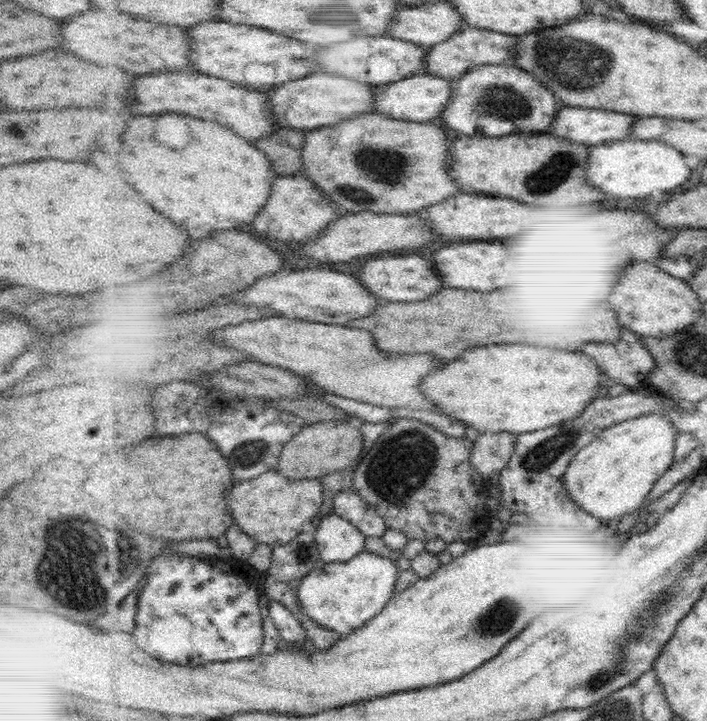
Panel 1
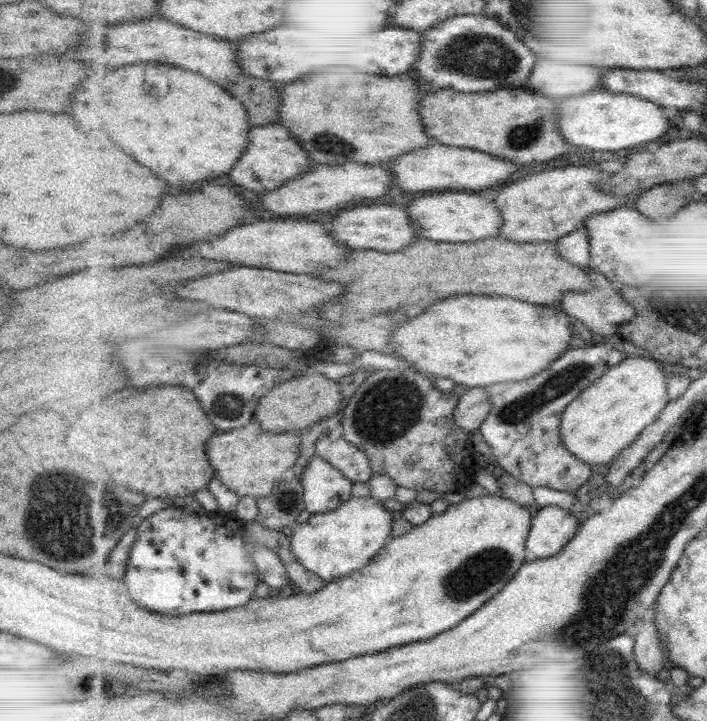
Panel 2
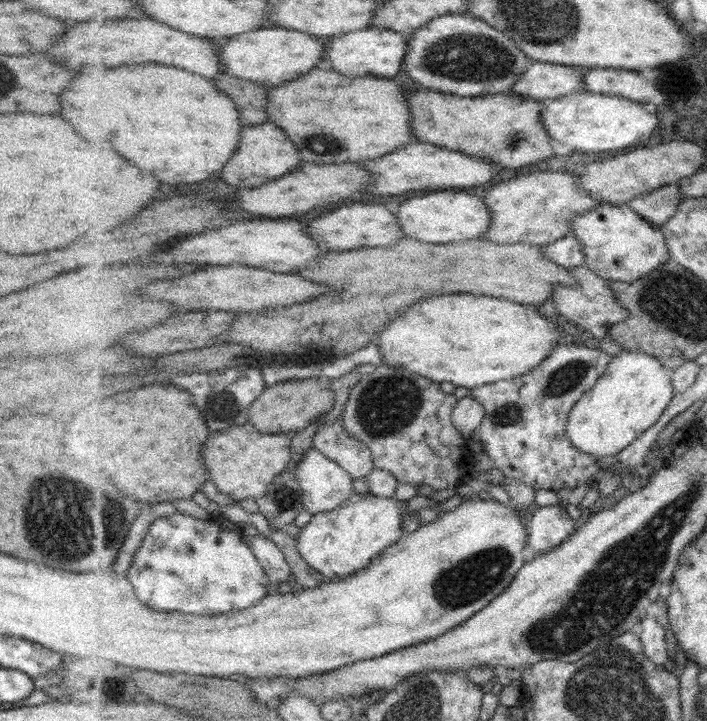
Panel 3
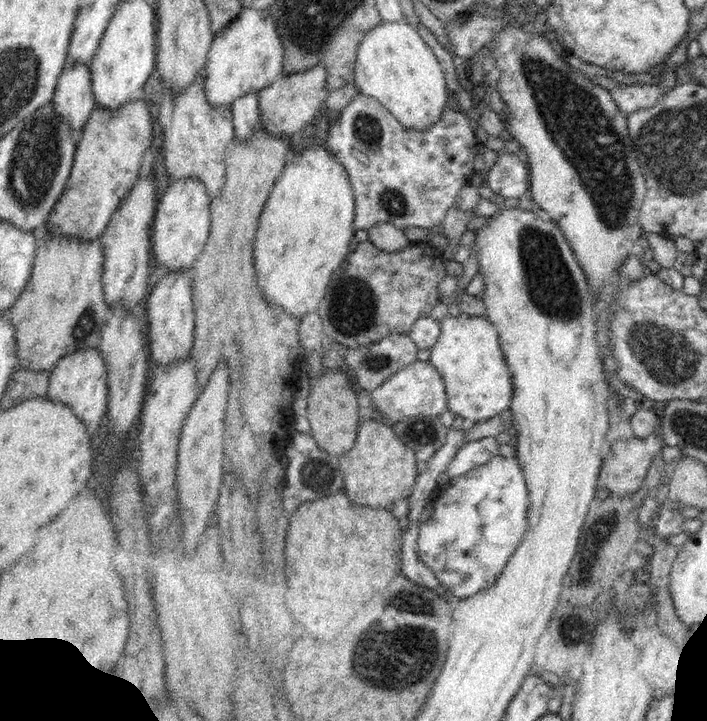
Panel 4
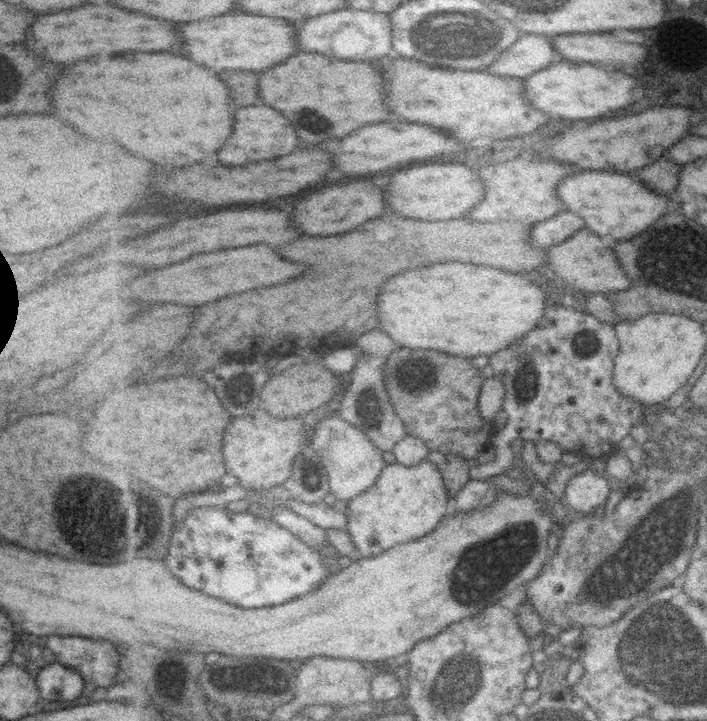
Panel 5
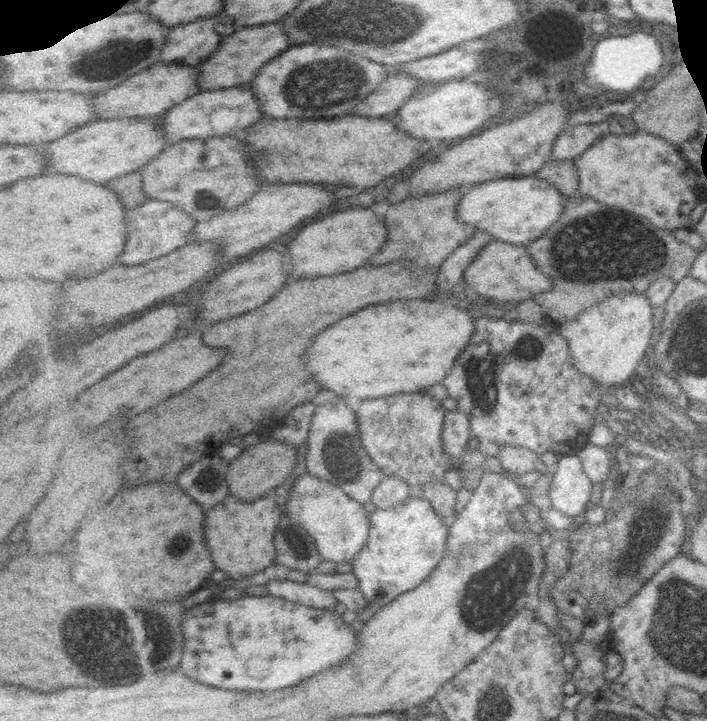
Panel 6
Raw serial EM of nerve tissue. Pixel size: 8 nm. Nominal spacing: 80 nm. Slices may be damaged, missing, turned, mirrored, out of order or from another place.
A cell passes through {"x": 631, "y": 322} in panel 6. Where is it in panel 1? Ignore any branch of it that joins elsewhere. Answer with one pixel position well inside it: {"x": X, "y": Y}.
{"x": 612, "y": 478}

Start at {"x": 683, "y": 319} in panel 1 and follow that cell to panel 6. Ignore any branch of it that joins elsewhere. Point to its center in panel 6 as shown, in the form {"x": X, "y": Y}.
{"x": 518, "y": 210}

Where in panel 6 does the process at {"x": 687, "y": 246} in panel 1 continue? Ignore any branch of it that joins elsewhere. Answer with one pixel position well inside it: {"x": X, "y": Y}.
{"x": 565, "y": 175}

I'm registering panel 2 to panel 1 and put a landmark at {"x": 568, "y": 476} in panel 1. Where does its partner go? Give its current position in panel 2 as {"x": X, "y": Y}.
{"x": 554, "y": 427}

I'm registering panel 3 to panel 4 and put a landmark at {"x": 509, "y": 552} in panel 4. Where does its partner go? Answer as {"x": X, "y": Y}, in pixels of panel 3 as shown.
{"x": 185, "y": 609}

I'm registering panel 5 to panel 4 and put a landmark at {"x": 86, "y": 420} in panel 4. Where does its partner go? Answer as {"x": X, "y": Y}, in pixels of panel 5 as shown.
{"x": 233, "y": 153}

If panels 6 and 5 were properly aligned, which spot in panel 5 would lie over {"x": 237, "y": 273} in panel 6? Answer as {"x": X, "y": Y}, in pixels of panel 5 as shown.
{"x": 318, "y": 196}

